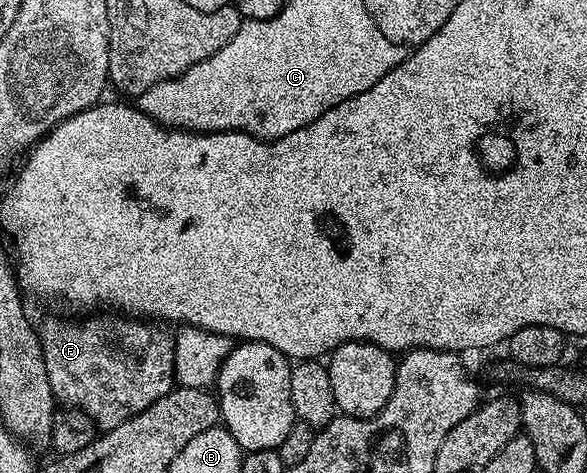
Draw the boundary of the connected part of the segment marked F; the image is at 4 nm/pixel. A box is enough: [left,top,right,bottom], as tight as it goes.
[41,323,176,429]

